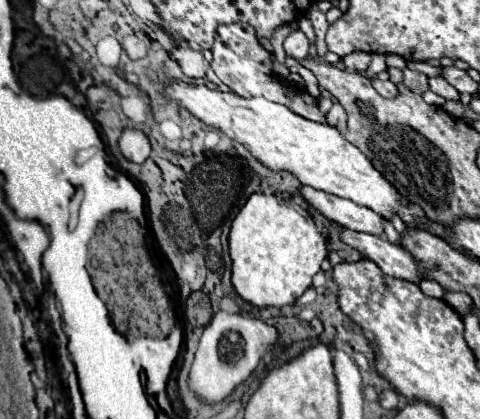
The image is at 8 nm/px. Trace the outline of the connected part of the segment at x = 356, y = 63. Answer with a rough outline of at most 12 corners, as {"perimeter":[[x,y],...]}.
{"perimeter":[[368,53],[346,55],[348,70],[364,72],[371,62]]}

